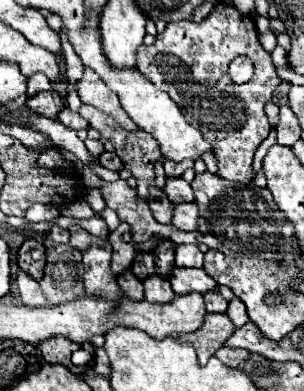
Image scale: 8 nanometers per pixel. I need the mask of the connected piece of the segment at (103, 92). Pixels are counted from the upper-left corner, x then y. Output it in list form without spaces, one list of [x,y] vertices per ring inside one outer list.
[[[85,67],[83,79],[79,79],[79,81],[75,83],[75,87],[77,87],[77,93],[79,93],[79,97],[81,97],[83,103],[101,109],[101,111],[107,113],[111,119],[115,119],[123,129],[127,129],[127,131],[137,131],[137,125],[135,125],[135,123],[129,119],[129,115],[123,111],[117,93],[113,93],[113,91],[105,85],[105,81],[103,81],[93,69],[87,69],[87,67]]]

